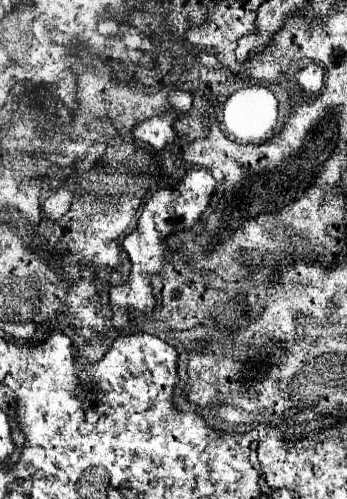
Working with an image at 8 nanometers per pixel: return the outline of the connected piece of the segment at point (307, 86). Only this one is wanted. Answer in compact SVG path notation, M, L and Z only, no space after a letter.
M310 63L308 67L298 71L296 81L298 81L300 89L306 91L306 93L310 93L310 95L320 93L320 89L324 87L324 69L316 63Z

